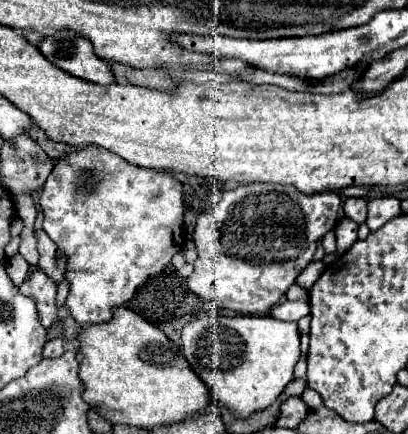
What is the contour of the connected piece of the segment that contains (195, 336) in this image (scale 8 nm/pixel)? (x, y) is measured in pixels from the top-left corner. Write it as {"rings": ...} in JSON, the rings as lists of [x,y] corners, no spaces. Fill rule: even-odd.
{"rings":[[[204,314],[204,316],[200,316],[196,320],[190,320],[190,322],[184,324],[184,328],[182,328],[182,348],[184,348],[184,356],[190,362],[192,370],[212,388],[212,392],[216,396],[216,402],[218,402],[216,414],[220,414],[222,408],[228,406],[234,416],[246,418],[252,412],[268,408],[282,394],[282,390],[286,388],[286,384],[294,378],[292,372],[294,372],[294,366],[296,366],[296,362],[300,358],[300,330],[298,330],[298,322],[284,322],[284,320],[276,320],[276,318],[270,318],[270,316],[216,316],[216,318],[210,318],[208,314]]]}

